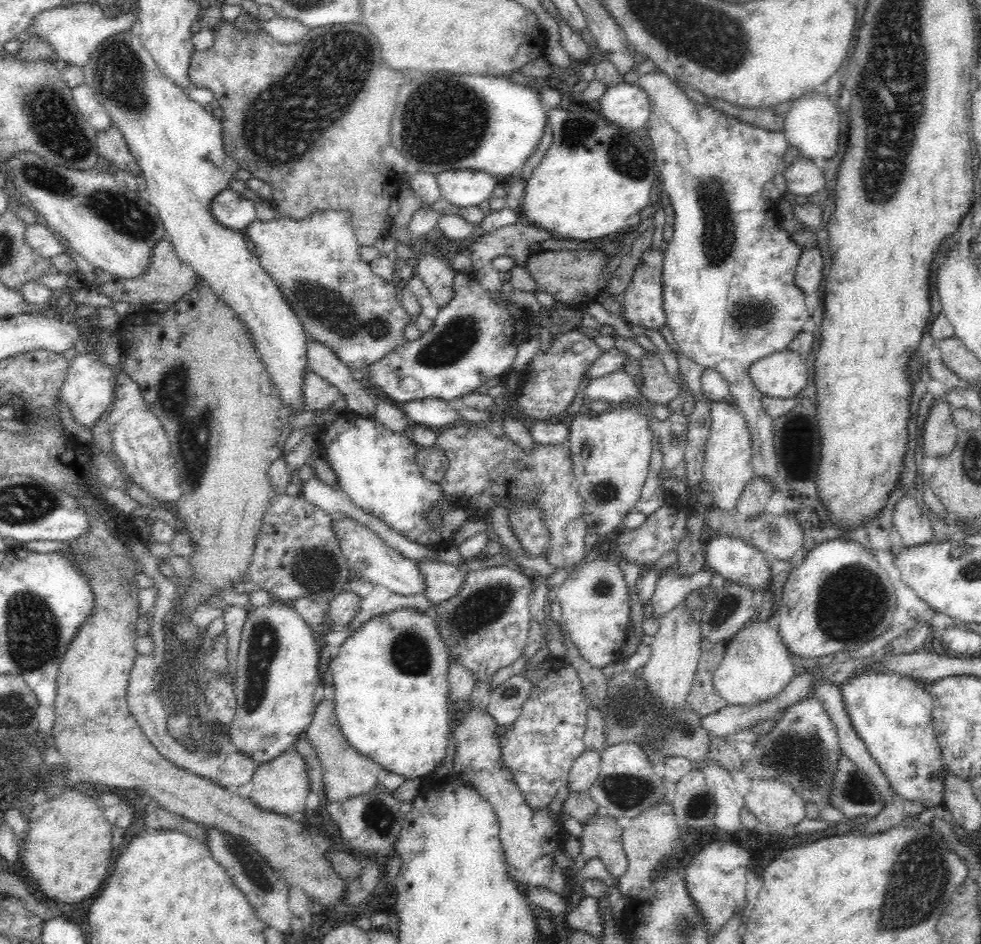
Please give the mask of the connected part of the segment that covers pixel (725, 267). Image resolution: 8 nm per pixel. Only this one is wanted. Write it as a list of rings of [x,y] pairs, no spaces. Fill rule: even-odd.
[[[658,71],[655,75],[644,75],[639,78],[638,86],[641,86],[650,97],[651,115],[646,126],[648,132],[648,144],[653,149],[655,154],[655,163],[658,167],[661,177],[661,190],[670,198],[670,212],[674,216],[673,237],[667,244],[664,251],[662,283],[663,283],[663,298],[662,309],[666,320],[666,325],[670,327],[673,337],[678,344],[679,352],[682,352],[686,358],[692,359],[696,364],[703,366],[708,374],[717,373],[722,376],[729,384],[729,399],[740,409],[740,412],[746,419],[749,430],[751,431],[753,457],[751,460],[754,477],[766,479],[772,485],[773,492],[777,491],[777,468],[776,468],[776,452],[774,452],[774,444],[772,444],[772,417],[764,411],[761,399],[764,394],[760,393],[750,381],[748,377],[748,366],[756,360],[764,358],[768,354],[780,352],[787,348],[788,344],[794,340],[794,336],[798,335],[809,319],[812,309],[812,302],[796,287],[795,271],[802,255],[802,247],[794,243],[788,233],[782,230],[778,225],[776,208],[777,204],[768,201],[763,197],[764,186],[768,181],[772,181],[776,172],[783,167],[783,158],[788,146],[790,145],[783,131],[771,131],[759,126],[742,122],[736,117],[724,114],[720,110],[712,107],[704,107],[696,104],[692,99],[687,97],[686,93],[680,86],[676,84],[666,73]]]

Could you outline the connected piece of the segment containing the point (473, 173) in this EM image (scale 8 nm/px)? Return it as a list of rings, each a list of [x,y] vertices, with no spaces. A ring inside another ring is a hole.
[[[460,169],[441,172],[437,177],[443,200],[455,207],[482,204],[493,196],[498,185],[486,171]]]

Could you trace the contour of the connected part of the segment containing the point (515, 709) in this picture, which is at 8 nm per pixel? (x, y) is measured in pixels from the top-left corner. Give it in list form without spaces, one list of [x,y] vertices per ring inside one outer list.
[[[526,673],[511,676],[497,686],[489,696],[486,710],[496,726],[511,726],[520,716],[531,693],[531,682]]]

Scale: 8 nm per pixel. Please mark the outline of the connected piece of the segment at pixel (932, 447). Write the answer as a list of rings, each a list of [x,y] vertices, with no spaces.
[[[946,400],[936,401],[930,406],[922,431],[924,457],[938,457],[952,452],[958,430],[951,415],[952,409]]]

